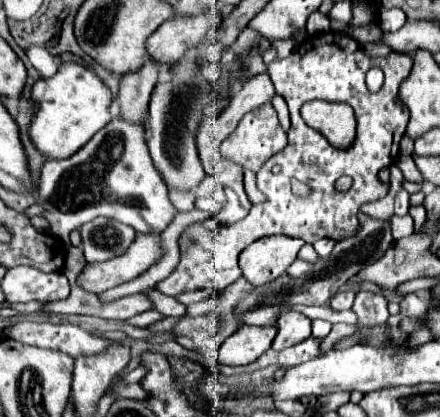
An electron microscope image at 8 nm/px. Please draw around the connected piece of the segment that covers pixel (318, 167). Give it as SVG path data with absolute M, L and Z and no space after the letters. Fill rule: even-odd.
M345 32L309 36L293 50L289 58L271 62L269 74L275 92L281 94L289 104L291 128L287 132L287 146L269 158L269 162L263 164L263 168L257 172L257 188L265 194L267 200L255 204L243 220L231 226L223 226L215 218L191 224L185 232L195 238L195 246L191 246L187 252L181 252L179 266L171 272L169 278L161 280L157 288L169 296L179 296L183 292L201 288L223 292L241 276L241 268L237 264L239 252L263 236L287 234L293 238L303 238L307 244L319 238L341 240L351 236L359 228L359 208L365 202L383 198L389 190L387 184L379 182L377 172L385 166L391 166L399 158L399 142L405 134L409 114L397 98L397 88L399 82L409 74L411 62L411 54L403 52L391 52L385 58L371 58ZM373 66L379 66L385 74L383 86L377 92L371 92L365 84L365 74ZM309 100L351 104L357 118L357 138L349 150L333 148L317 130L311 130L303 122L299 108ZM273 166L279 166L281 172L273 174ZM341 176L353 178L353 186L347 192L337 192L333 188L335 180ZM291 178L305 182L313 188L313 192L305 198L295 196L291 192Z

